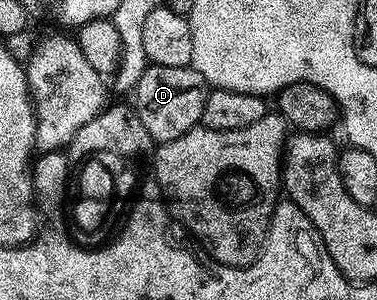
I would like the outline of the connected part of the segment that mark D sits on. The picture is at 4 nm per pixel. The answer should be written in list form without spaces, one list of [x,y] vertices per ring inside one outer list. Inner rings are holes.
[[[148,65],[133,91],[133,105],[137,116],[141,116],[141,124],[145,124],[145,132],[149,132],[152,143],[177,140],[177,136],[185,136],[185,132],[200,125],[208,89],[207,81],[192,65],[181,68]]]

